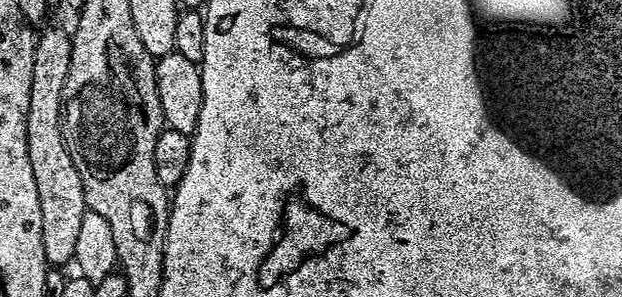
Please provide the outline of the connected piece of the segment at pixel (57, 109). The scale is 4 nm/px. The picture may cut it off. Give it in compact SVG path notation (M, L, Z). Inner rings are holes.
M44 26L38 32L35 40L35 52L33 53L33 85L29 89L29 117L27 118L27 144L29 145L29 165L33 165L33 181L37 181L37 197L41 201L41 245L45 245L45 257L48 264L70 264L75 257L77 249L77 236L81 233L81 217L85 217L88 211L85 205L85 193L81 189L81 177L77 174L77 165L73 165L73 157L69 157L69 149L65 145L63 136L63 90L65 89L65 77L69 77L69 61L71 60L71 37L68 28Z

